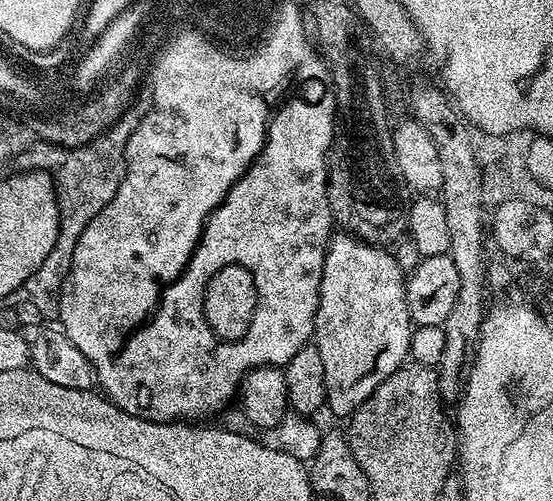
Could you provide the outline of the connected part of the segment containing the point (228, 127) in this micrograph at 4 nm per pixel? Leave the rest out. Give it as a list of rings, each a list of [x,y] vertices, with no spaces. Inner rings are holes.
[[[182,37],[182,40],[177,41],[177,44],[171,45],[170,49],[166,50],[166,55],[159,62],[158,72],[154,77],[154,92],[148,97],[154,103],[154,109],[148,110],[143,117],[141,114],[140,120],[135,124],[131,137],[126,143],[125,164],[130,168],[126,184],[122,186],[122,192],[118,197],[113,198],[112,203],[105,205],[84,227],[84,231],[74,248],[74,253],[70,256],[70,270],[65,280],[62,302],[58,305],[56,321],[62,332],[68,335],[68,339],[72,339],[72,343],[76,343],[76,347],[80,347],[81,353],[90,360],[90,367],[94,371],[101,392],[113,405],[120,407],[120,411],[128,411],[128,415],[136,415],[140,419],[148,419],[149,421],[190,423],[195,419],[210,419],[213,413],[220,412],[225,407],[226,400],[233,393],[235,396],[239,392],[242,379],[250,370],[259,369],[261,365],[285,367],[292,359],[292,355],[296,355],[296,351],[300,351],[306,345],[311,344],[314,336],[314,320],[320,303],[320,279],[322,278],[322,268],[326,258],[326,247],[332,240],[332,227],[310,229],[308,235],[312,235],[312,237],[306,237],[306,241],[300,241],[300,247],[294,251],[294,259],[288,257],[284,261],[284,265],[290,265],[290,267],[284,267],[284,271],[282,269],[266,269],[266,271],[256,273],[259,302],[256,304],[251,322],[248,323],[246,334],[238,341],[221,340],[218,357],[206,357],[206,353],[210,353],[210,337],[186,337],[186,333],[202,333],[202,329],[183,329],[180,325],[176,329],[178,330],[178,337],[182,337],[182,341],[174,341],[174,357],[170,357],[170,361],[166,361],[166,365],[162,365],[161,335],[158,337],[142,337],[142,333],[155,333],[163,329],[163,324],[160,322],[160,314],[163,312],[160,303],[163,289],[167,285],[173,284],[188,267],[189,260],[192,259],[193,252],[196,251],[197,244],[200,243],[202,233],[206,233],[208,211],[210,209],[220,209],[220,205],[230,199],[232,191],[246,179],[246,175],[254,169],[254,165],[256,167],[278,165],[276,167],[278,173],[284,171],[284,169],[294,169],[294,171],[300,171],[300,175],[306,175],[308,181],[326,181],[328,158],[336,132],[336,102],[332,90],[330,70],[321,52],[314,45],[308,49],[262,49],[262,53],[258,53],[258,57],[254,57],[254,61],[237,61],[230,60],[230,57],[215,52],[215,49],[211,49],[210,45],[206,45],[204,41],[189,39],[189,37]],[[134,325],[138,328],[138,337],[130,337],[130,329]],[[186,341],[190,341],[190,345],[194,345],[194,349],[198,349],[198,357],[194,357],[194,361],[182,361],[182,357],[192,356],[190,345],[186,345]],[[178,345],[182,345],[182,349],[186,349],[186,353],[182,353],[182,357],[178,357]]]

